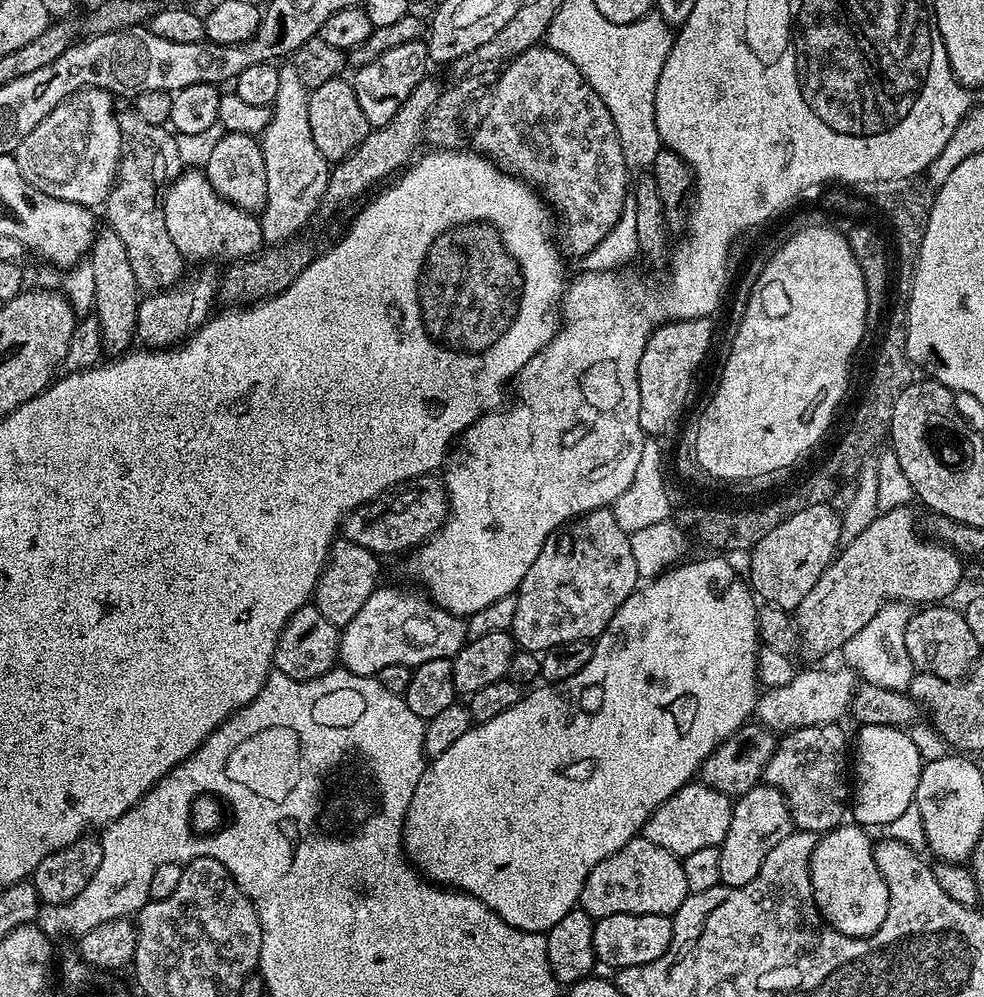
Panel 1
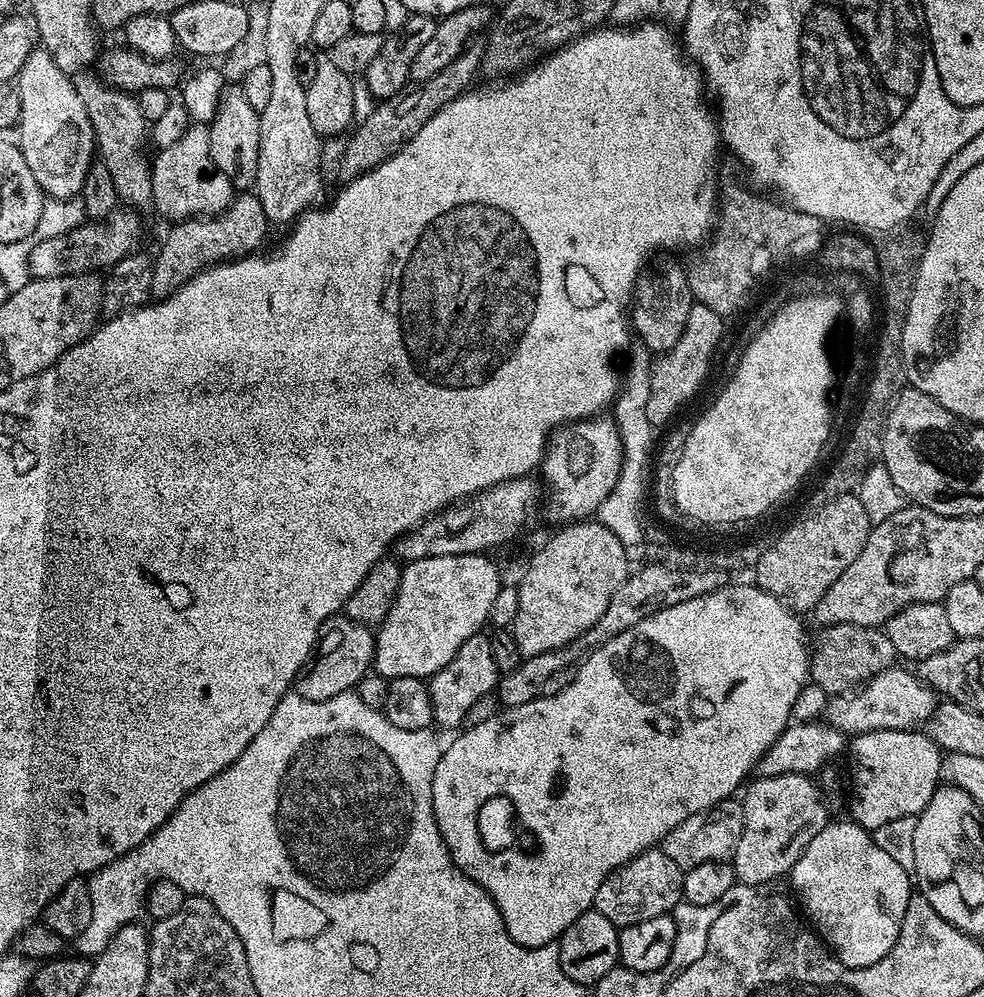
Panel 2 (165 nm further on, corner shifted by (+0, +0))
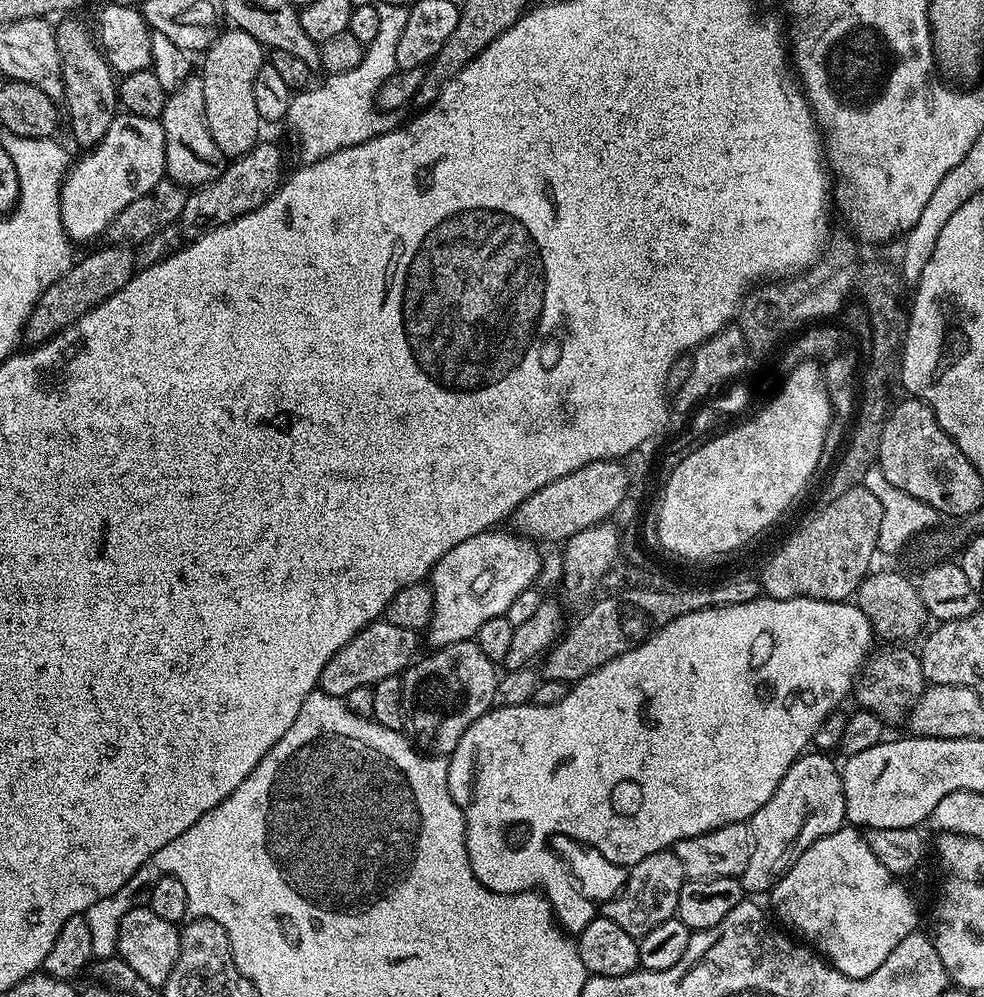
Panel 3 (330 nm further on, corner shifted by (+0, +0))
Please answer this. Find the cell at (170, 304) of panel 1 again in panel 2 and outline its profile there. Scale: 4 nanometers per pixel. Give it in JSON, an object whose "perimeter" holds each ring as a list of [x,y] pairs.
{"perimeter":[[[240,194],[224,212],[197,214],[190,220],[182,220],[171,225],[160,244],[160,253],[155,253],[152,261],[152,296],[167,298],[179,288],[186,286],[190,278],[221,261],[240,260],[251,256],[268,236],[270,222],[262,202],[255,194]]]}

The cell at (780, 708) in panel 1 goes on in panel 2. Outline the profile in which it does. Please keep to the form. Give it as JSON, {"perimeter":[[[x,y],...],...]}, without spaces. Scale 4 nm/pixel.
{"perimeter":[[[893,666],[871,676],[851,694],[836,694],[829,699],[827,723],[849,737],[878,730],[916,730],[936,710],[937,693],[924,684],[915,671]]]}

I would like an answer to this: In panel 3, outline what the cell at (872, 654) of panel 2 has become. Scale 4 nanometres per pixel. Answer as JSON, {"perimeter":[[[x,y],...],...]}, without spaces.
{"perimeter":[[[888,646],[885,652],[877,651],[865,663],[855,685],[854,700],[856,700],[861,709],[865,712],[873,712],[875,716],[880,717],[885,725],[905,723],[909,711],[916,705],[918,698],[924,693],[926,681],[922,674],[922,662],[911,647],[900,646],[895,652],[895,647]]]}

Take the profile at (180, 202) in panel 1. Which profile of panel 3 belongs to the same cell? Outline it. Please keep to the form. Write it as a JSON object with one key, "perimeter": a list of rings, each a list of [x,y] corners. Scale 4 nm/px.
{"perimeter":[[[193,74],[168,93],[168,101],[159,118],[166,138],[167,179],[176,184],[183,184],[189,189],[214,182],[214,178],[221,176],[226,167],[226,158],[222,150],[218,150],[214,138],[210,138],[210,130],[204,117],[205,110],[202,82],[199,75]]]}

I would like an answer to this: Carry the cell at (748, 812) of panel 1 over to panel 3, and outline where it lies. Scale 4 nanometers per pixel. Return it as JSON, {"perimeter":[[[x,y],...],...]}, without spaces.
{"perimeter":[[[809,750],[798,757],[794,766],[786,770],[782,782],[778,782],[778,790],[770,794],[770,802],[752,815],[750,827],[754,834],[754,854],[750,854],[746,870],[738,877],[745,893],[771,893],[789,866],[811,844],[845,827],[846,802],[842,794],[840,768],[828,756],[831,755],[820,750]]]}

